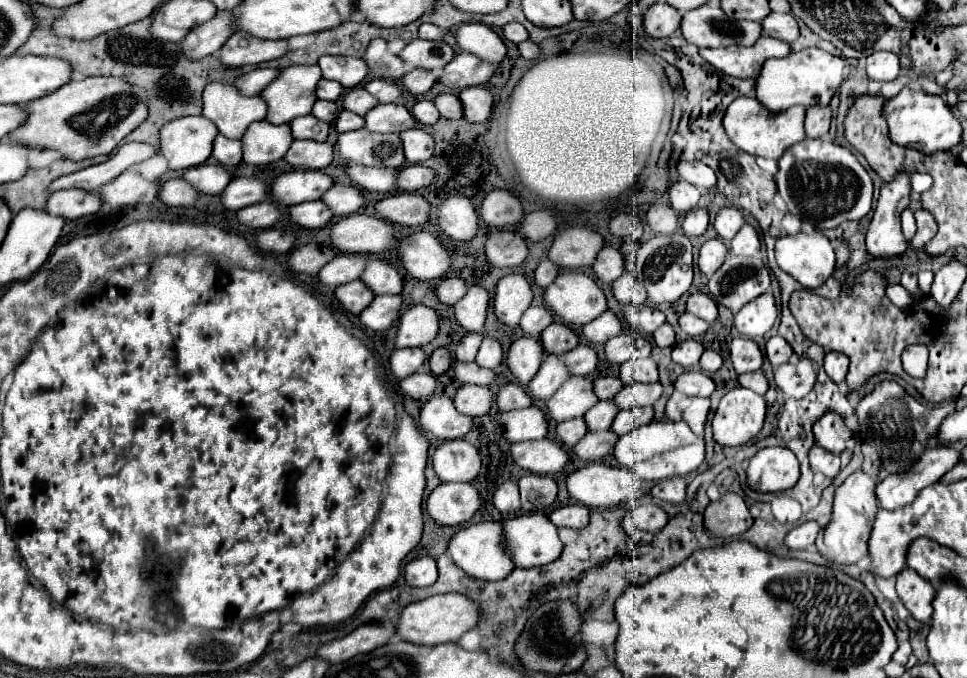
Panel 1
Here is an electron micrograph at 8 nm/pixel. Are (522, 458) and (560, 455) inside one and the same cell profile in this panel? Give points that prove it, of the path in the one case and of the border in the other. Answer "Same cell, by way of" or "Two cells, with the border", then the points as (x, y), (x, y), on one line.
Same cell, by way of (540, 463)

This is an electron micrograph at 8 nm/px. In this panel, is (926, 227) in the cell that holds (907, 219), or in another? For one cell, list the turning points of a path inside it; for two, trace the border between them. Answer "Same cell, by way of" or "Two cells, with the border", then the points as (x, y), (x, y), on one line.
Two cells, with the border (910, 242), (911, 239), (915, 237), (915, 233), (917, 233), (917, 223), (915, 223), (914, 212)

